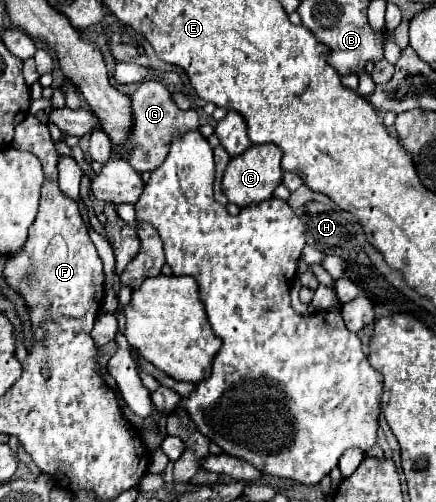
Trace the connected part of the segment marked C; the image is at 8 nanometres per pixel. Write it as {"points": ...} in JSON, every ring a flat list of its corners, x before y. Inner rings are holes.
{"points":[[274,144,250,146,246,152,242,152,240,156,230,160,230,164,228,164,226,172,224,172,224,178,222,178,222,192,228,196,230,202,238,204,240,208,246,208,250,204,272,198,274,188,282,180,280,160,282,160,282,150,278,146,274,146]]}

